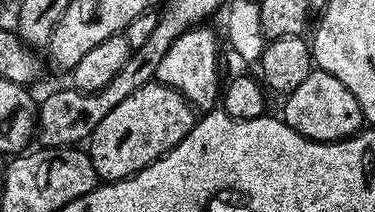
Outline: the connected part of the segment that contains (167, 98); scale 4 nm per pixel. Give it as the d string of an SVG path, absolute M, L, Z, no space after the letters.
M149 83L138 87L134 95L122 99L122 103L118 103L118 107L94 127L86 142L86 151L101 182L121 181L165 157L174 146L182 143L182 139L186 139L197 120L192 106L185 97L178 95L178 91L159 83Z

